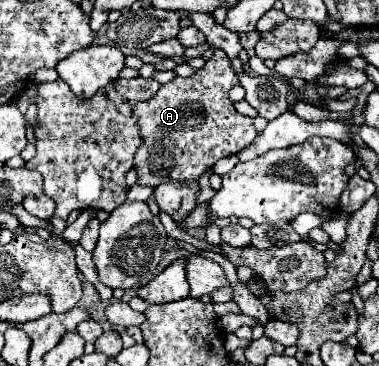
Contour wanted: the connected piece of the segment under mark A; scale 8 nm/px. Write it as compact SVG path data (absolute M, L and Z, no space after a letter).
M216 48L212 58L192 76L176 76L162 84L150 102L142 102L134 108L144 138L134 158L138 184L156 188L172 180L198 180L216 160L242 152L254 140L256 130L252 118L238 114L228 98L234 84L238 84L238 74L226 52Z

